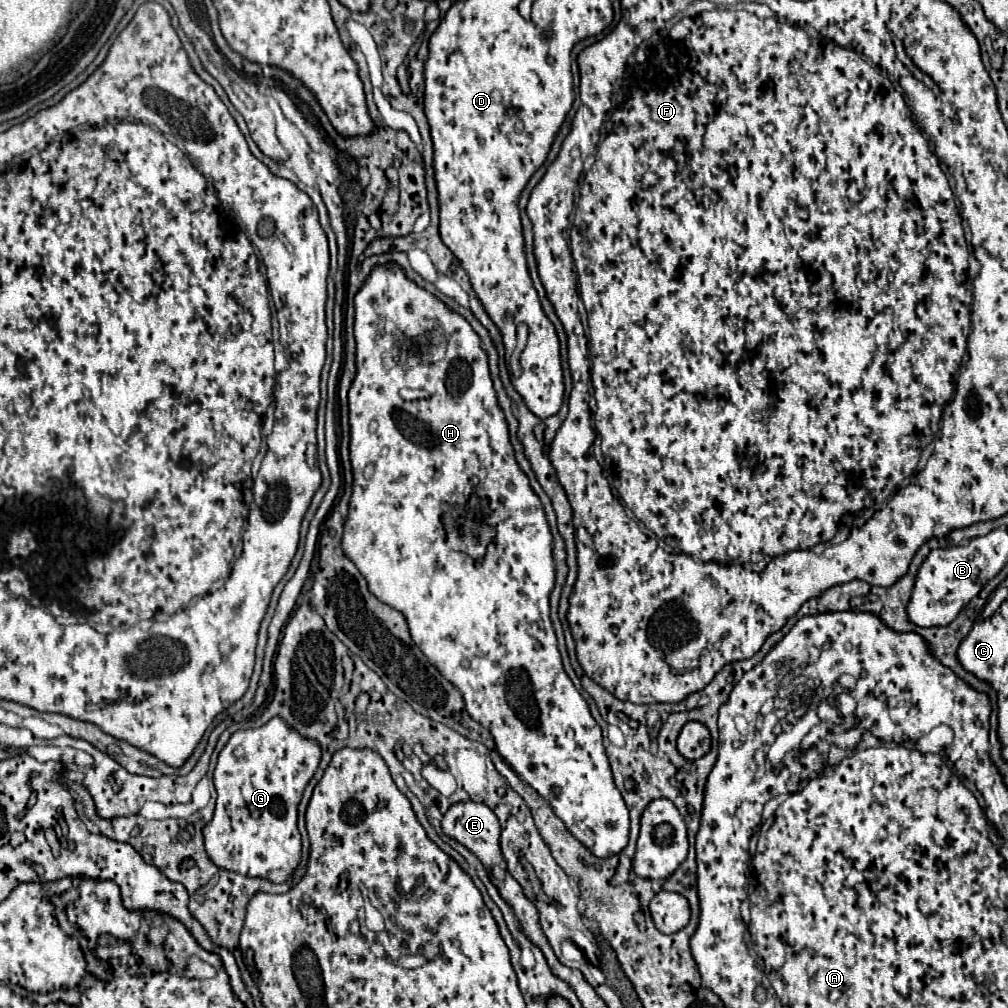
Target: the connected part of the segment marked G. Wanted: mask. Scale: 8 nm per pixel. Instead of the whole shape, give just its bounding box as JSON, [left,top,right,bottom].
[203,718,321,884]

